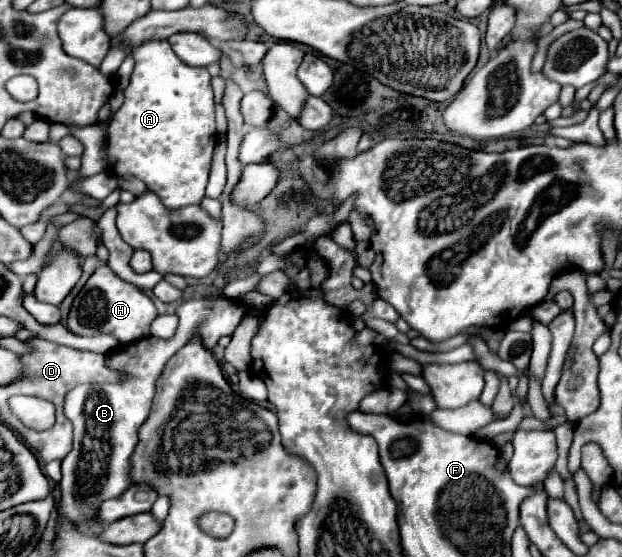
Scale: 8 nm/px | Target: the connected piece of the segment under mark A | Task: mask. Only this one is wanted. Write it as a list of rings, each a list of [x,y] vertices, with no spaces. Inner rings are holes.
[[[149,41],[133,53],[135,69],[129,87],[123,91],[123,105],[113,115],[107,129],[107,161],[109,173],[139,177],[149,191],[153,191],[161,203],[169,209],[199,205],[205,195],[205,185],[211,169],[211,153],[217,141],[215,135],[215,103],[211,91],[211,75],[205,67],[191,67],[177,59],[167,41]]]

